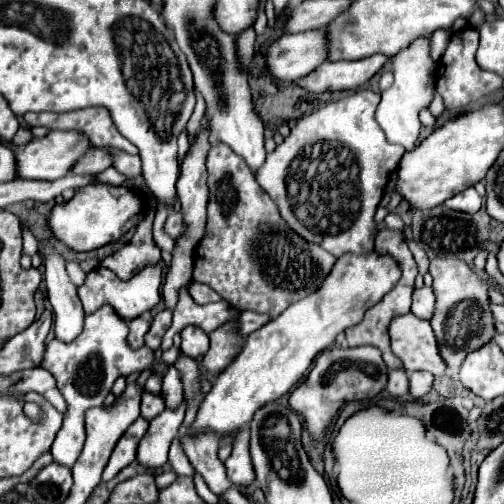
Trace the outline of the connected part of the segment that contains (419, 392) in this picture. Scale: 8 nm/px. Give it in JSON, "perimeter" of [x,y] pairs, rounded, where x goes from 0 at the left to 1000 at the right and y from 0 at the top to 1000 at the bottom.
{"perimeter":[[[821,736],[812,744],[812,778],[821,792],[833,792],[849,780],[857,766],[861,746],[847,736]]]}

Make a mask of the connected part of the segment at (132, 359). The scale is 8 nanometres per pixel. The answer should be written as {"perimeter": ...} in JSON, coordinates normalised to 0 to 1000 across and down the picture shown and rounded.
{"perimeter":[[[218,603],[198,607],[190,619],[175,623],[167,635],[167,655],[147,679],[127,683],[123,675],[107,671],[91,687],[91,702],[83,714],[83,726],[111,750],[115,774],[135,798],[135,817],[127,821],[123,853],[115,857],[107,881],[103,881],[103,905],[111,921],[123,921],[131,929],[143,929],[143,921],[155,913],[171,861],[167,861],[167,817],[183,806],[202,806],[206,790],[222,774],[222,762],[238,746],[258,746],[262,738],[282,738],[298,730],[306,742],[321,742],[333,734],[333,722],[313,718],[306,710],[306,694],[294,687],[262,690],[254,683],[254,635],[242,635],[230,627],[226,611]]]}

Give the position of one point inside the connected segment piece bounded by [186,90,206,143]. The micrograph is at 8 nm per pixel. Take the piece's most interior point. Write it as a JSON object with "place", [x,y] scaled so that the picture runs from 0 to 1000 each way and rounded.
{"place":[383,248]}

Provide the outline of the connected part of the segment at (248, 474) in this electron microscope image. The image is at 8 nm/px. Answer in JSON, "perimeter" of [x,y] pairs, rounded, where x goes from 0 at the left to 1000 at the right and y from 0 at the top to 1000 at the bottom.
{"perimeter":[[[476,853],[468,865],[468,877],[464,877],[464,893],[460,893],[456,909],[444,917],[452,952],[468,964],[496,964],[508,948],[500,913],[496,913],[496,893],[492,893],[496,881],[492,877],[496,877],[492,853]]]}

